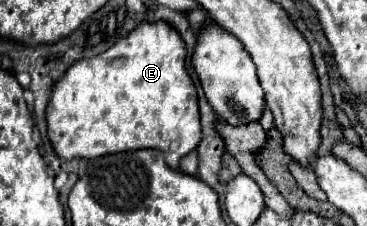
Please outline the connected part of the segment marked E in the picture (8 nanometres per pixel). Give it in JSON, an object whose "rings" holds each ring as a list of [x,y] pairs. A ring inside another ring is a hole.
{"rings":[[[156,22],[140,24],[140,28],[132,30],[132,36],[126,36],[108,52],[72,64],[72,68],[64,72],[58,84],[54,84],[52,98],[46,108],[48,138],[54,152],[62,160],[74,160],[100,158],[124,150],[156,148],[164,152],[164,160],[170,168],[178,168],[180,158],[192,152],[200,142],[200,112],[196,88],[184,68],[184,58],[186,46],[180,36],[176,36],[176,32],[172,32],[166,22]]]}

